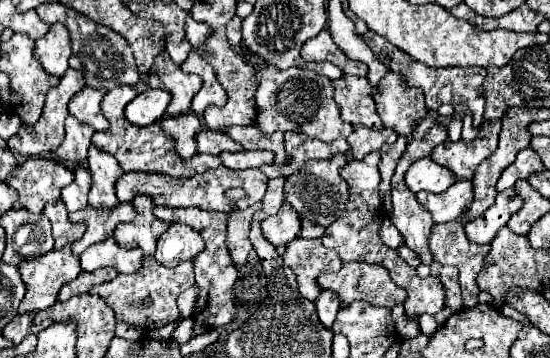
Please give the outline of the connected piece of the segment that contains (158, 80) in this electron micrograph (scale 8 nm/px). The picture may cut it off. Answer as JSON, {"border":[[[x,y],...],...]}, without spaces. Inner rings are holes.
{"border":[[[163,51],[149,71],[149,85],[171,93],[167,115],[181,115],[191,111],[191,99],[201,89],[201,77],[183,73],[181,67]]]}

